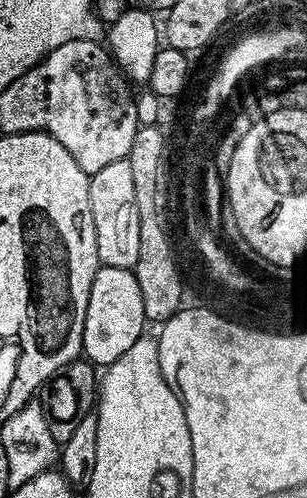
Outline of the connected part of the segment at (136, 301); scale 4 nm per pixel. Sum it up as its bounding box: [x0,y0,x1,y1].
[82,266,145,369]

